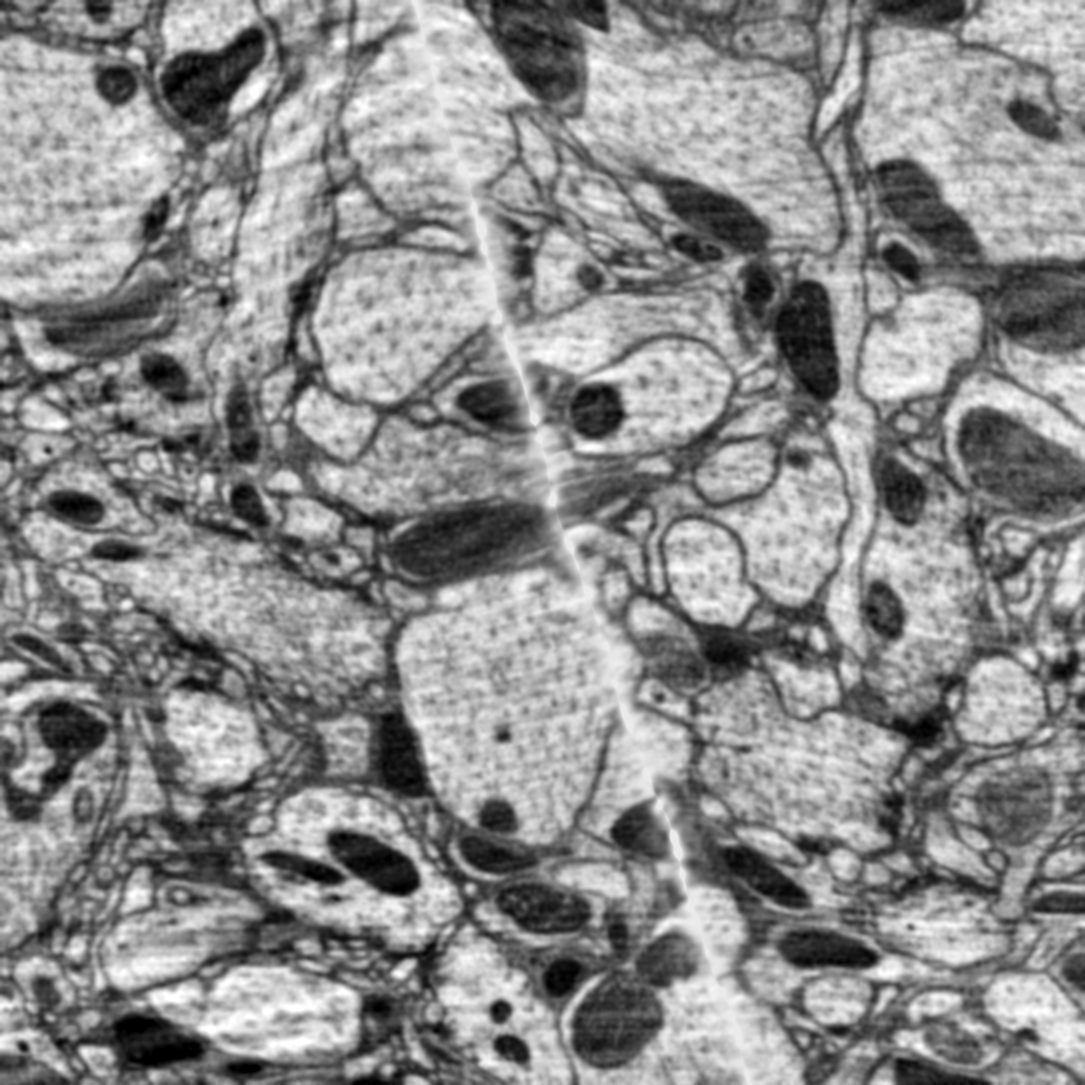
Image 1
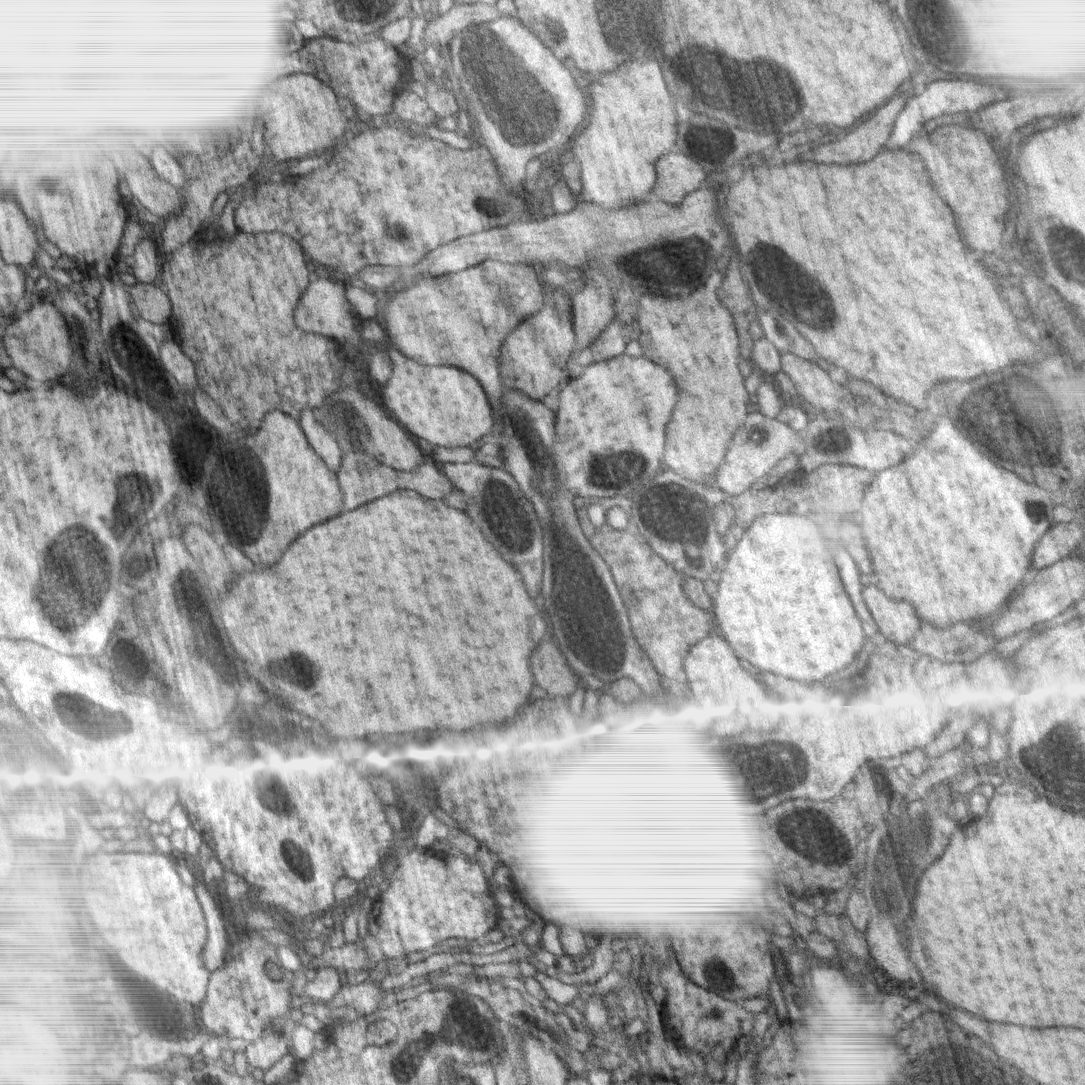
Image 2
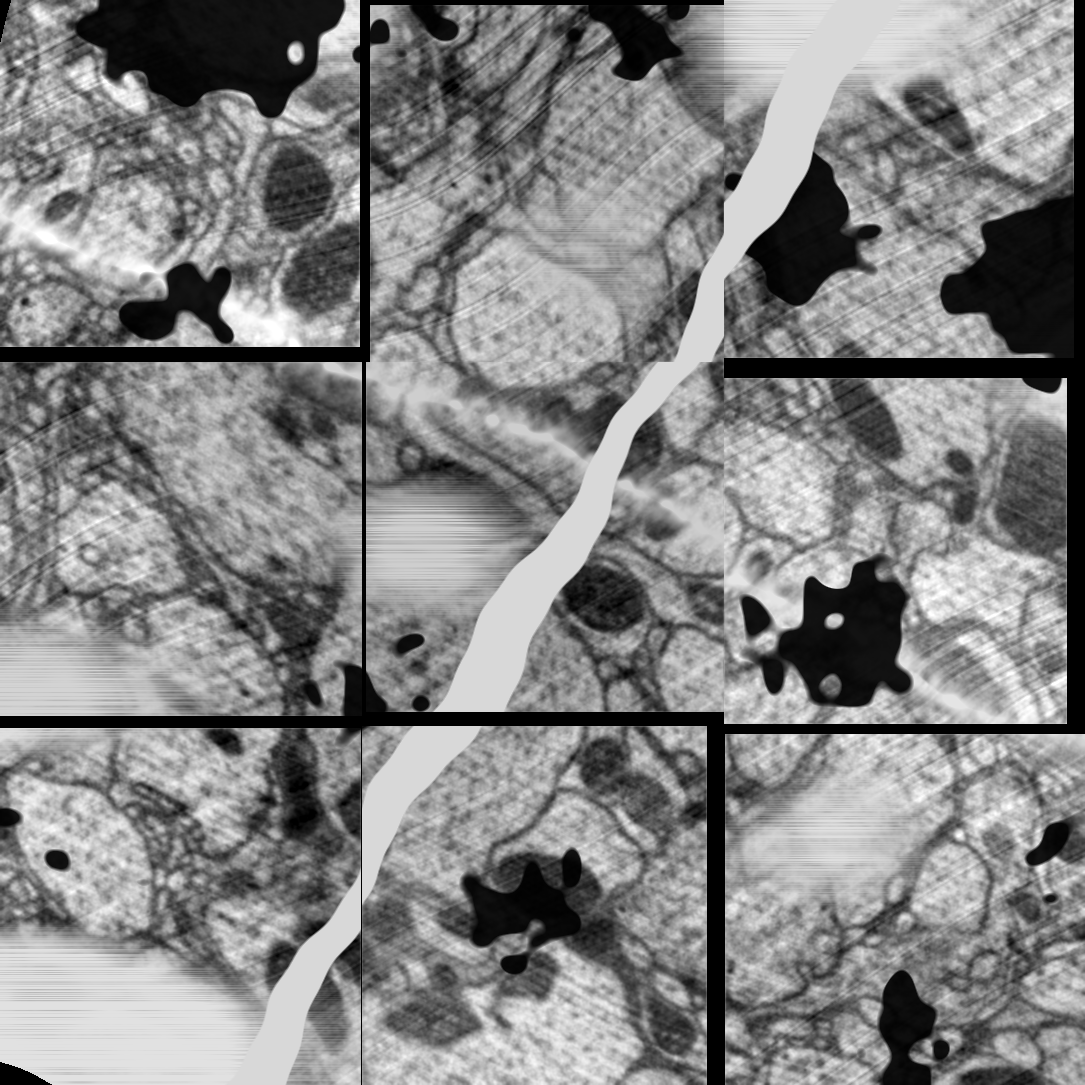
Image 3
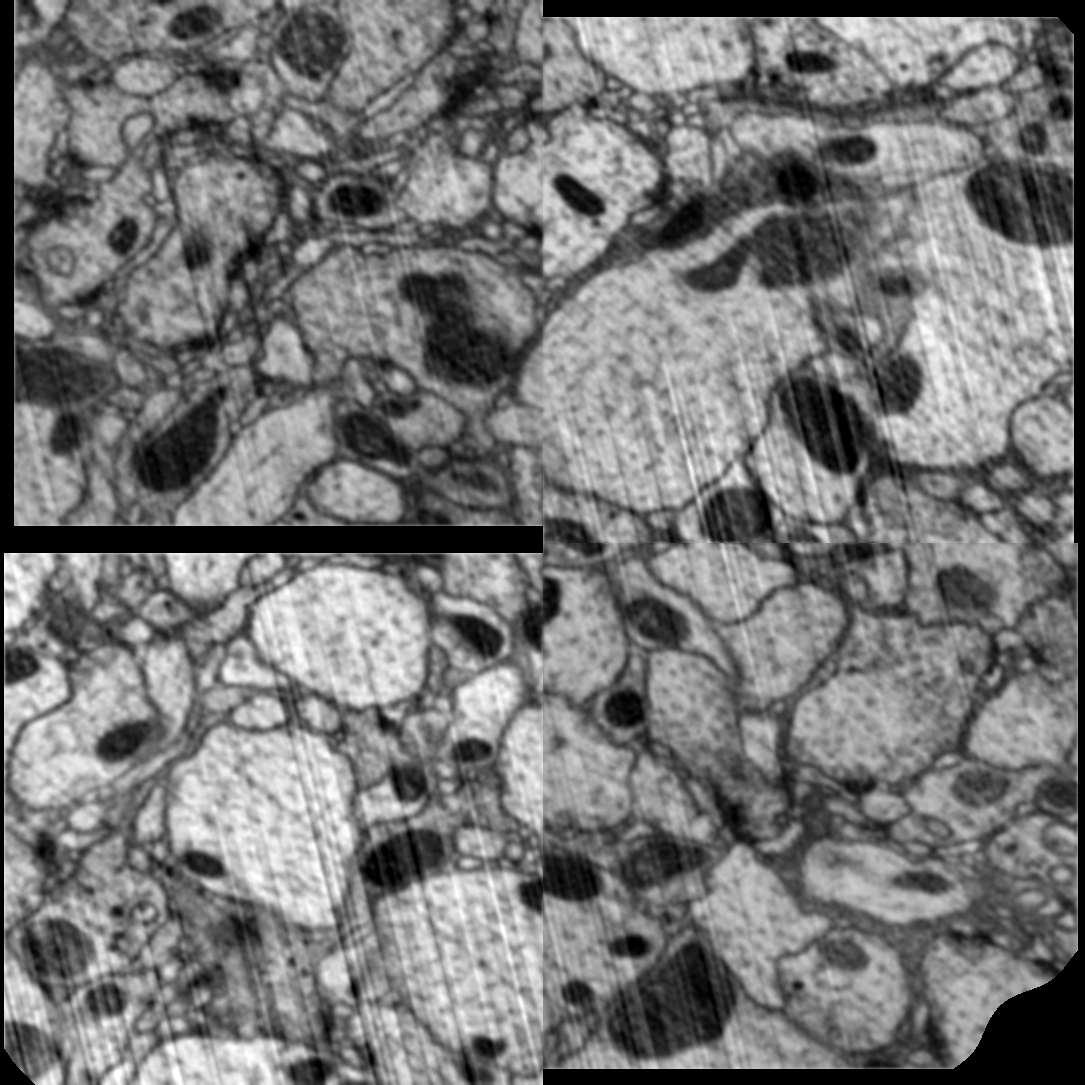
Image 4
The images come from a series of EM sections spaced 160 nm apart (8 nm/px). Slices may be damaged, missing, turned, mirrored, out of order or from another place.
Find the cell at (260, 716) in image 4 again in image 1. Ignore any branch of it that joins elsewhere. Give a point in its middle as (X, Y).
(355, 216)

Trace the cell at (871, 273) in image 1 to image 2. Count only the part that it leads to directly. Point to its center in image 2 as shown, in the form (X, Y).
(677, 174)

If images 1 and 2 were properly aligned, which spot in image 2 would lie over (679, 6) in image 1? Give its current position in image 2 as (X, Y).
(1045, 278)

